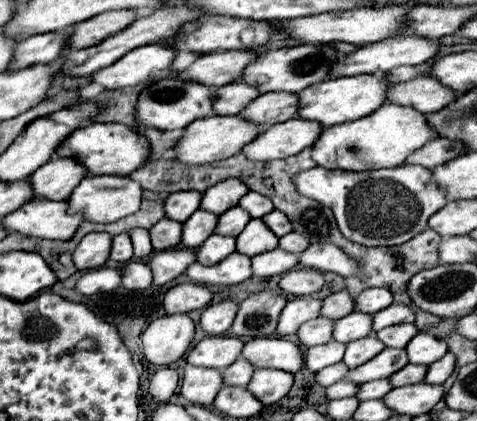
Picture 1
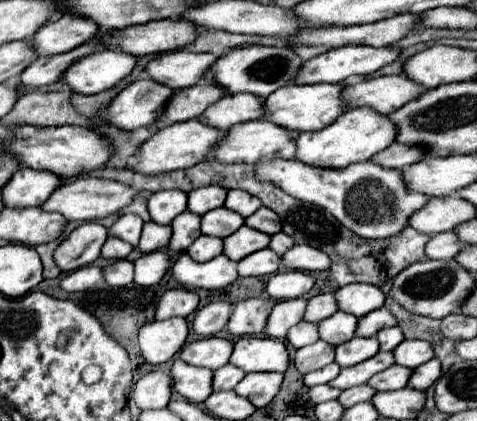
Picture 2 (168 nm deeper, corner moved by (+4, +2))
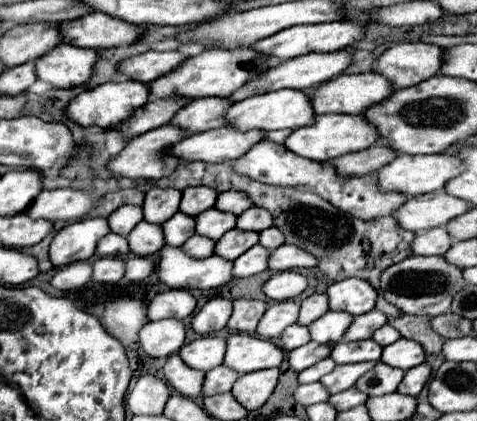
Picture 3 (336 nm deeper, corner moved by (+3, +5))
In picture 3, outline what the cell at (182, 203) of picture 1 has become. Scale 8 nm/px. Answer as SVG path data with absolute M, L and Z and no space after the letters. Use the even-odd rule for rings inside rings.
M152 187L152 189L146 193L144 205L142 205L144 221L162 225L164 221L168 221L168 219L178 211L180 199L182 199L182 191Z

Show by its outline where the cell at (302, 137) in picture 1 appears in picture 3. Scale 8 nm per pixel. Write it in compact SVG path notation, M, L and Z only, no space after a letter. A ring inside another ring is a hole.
M220 127L206 133L184 137L170 149L170 155L180 161L222 163L234 161L244 155L252 145L262 139L262 131L236 131L232 127Z

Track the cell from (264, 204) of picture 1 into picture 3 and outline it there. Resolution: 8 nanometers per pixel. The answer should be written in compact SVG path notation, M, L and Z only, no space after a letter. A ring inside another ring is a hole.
M226 191L226 193L220 193L218 199L216 199L216 205L214 205L218 211L226 211L226 213L234 213L234 215L240 215L244 213L248 207L252 207L252 201L248 199L248 195L244 193L236 193L236 191Z

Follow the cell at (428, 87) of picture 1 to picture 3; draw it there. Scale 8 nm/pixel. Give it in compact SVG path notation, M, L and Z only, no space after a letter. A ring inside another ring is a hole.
M376 73L338 75L310 91L310 103L316 115L352 113L360 115L380 99L386 99L394 89Z

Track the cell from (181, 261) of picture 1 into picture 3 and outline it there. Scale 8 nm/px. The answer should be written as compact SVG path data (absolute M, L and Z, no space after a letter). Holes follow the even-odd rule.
M132 257L126 261L124 277L130 281L142 281L154 271L154 263L148 257Z

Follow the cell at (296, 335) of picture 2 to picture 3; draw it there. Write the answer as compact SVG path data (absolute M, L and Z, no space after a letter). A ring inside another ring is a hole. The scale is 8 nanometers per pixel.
M294 323L292 327L286 327L282 333L282 343L284 343L284 351L292 351L296 347L300 347L302 343L310 341L310 331L308 327L302 327L298 323Z

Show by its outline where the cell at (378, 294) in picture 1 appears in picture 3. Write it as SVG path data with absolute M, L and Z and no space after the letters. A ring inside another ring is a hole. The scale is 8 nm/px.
M344 279L338 283L332 283L326 289L330 311L346 311L350 315L362 315L374 309L376 303L376 291L370 283L364 283L364 279Z

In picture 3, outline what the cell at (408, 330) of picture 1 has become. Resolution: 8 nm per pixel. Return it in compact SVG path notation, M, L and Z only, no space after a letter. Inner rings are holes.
M384 325L384 327L380 327L374 335L372 335L372 339L380 345L380 347L386 347L386 345L390 345L390 343L394 343L396 339L400 339L400 333L394 329L394 327L390 327L390 325Z

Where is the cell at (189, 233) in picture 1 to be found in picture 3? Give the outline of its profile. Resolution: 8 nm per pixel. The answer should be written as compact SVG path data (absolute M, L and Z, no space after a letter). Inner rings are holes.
M178 211L174 217L170 217L166 223L162 223L162 229L164 229L166 245L182 247L186 243L186 239L194 235L194 219L190 215L184 215Z

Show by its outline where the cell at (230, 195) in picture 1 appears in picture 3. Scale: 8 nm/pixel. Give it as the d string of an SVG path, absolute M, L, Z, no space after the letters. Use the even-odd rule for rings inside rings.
M190 187L190 189L184 189L182 193L184 195L180 201L180 211L190 217L196 217L202 211L214 207L216 197L218 197L218 193L212 191L210 187Z

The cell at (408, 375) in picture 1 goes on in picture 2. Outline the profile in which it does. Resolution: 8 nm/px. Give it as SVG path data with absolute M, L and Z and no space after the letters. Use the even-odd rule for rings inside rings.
M393 364L391 368L375 374L375 376L369 380L369 386L375 386L379 392L383 392L383 390L399 390L399 388L405 388L405 386L407 386L411 374L413 374L411 368Z

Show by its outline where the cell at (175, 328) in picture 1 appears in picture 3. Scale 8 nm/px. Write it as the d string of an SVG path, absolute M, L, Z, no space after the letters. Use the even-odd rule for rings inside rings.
M162 319L146 323L140 329L140 345L150 357L168 357L184 345L184 323L178 319Z

